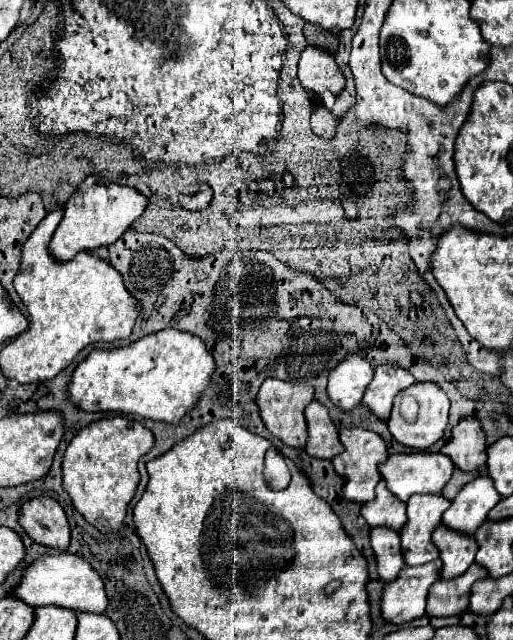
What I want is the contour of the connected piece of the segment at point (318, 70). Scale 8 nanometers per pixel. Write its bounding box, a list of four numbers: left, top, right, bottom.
[299,46,345,96]

